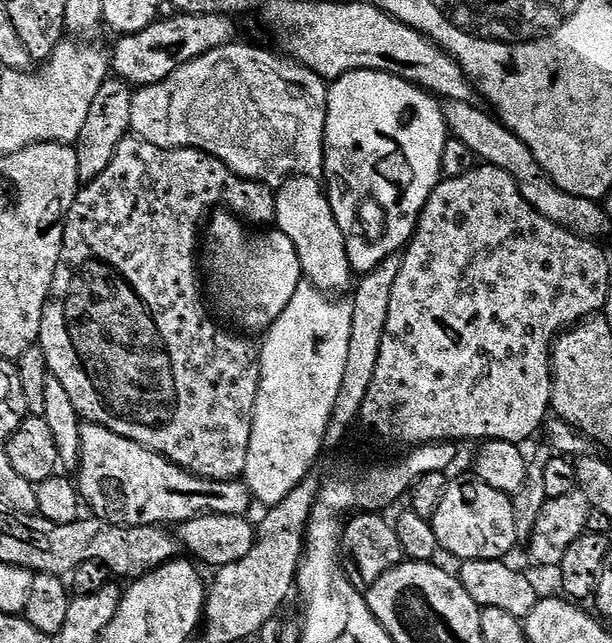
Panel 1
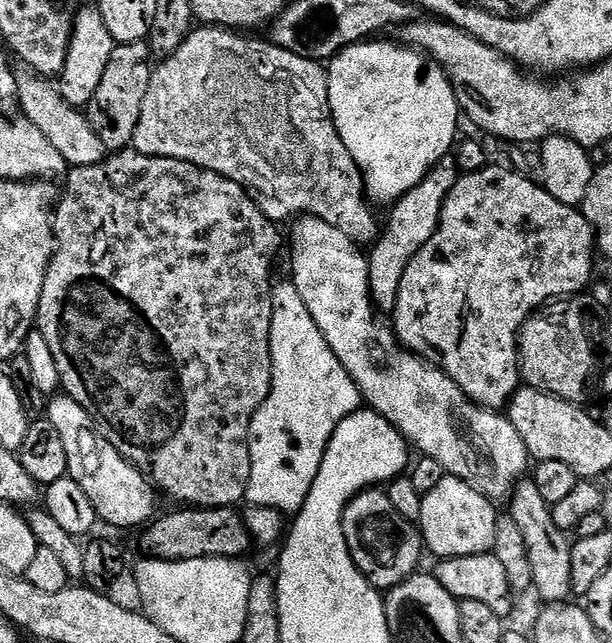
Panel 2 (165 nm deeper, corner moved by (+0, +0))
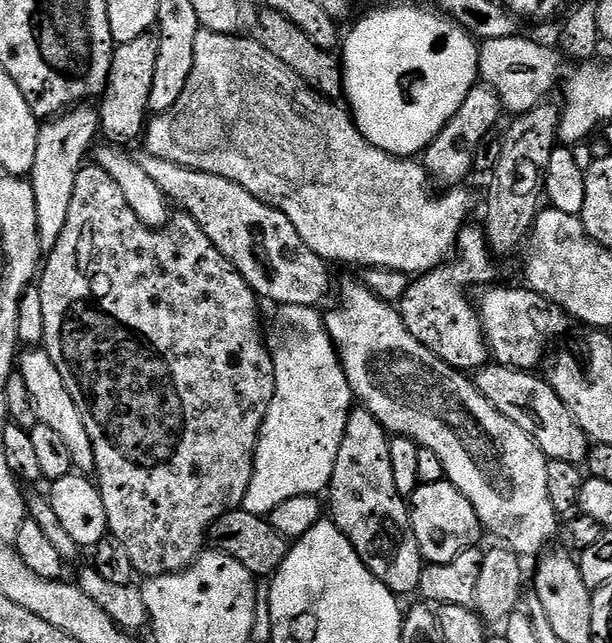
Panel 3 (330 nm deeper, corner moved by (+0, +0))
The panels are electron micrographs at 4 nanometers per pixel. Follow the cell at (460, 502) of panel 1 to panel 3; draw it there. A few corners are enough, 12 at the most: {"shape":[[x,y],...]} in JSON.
{"shape":[[442,479],[410,497],[414,538],[429,564],[458,558],[486,529]]}

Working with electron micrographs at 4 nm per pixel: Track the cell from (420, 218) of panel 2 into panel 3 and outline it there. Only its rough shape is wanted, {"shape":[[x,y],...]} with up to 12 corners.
{"shape":[[483,82],[424,149],[437,185],[473,175],[502,105]]}

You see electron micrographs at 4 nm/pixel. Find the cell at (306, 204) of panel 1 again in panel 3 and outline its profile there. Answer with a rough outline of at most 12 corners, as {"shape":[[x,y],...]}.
{"shape":[[364,283],[324,324],[353,397],[539,557],[549,459]]}

